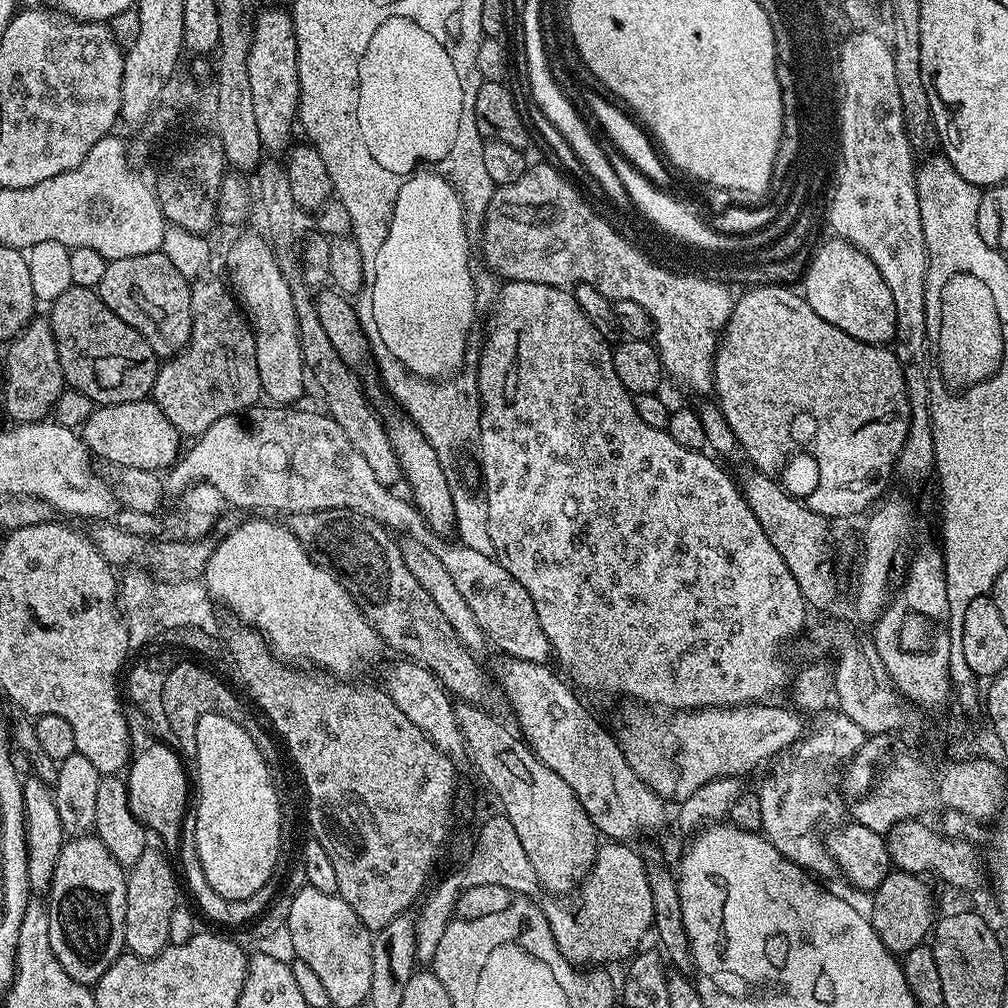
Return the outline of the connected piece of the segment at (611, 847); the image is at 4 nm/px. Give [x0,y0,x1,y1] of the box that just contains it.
[577,841,653,966]

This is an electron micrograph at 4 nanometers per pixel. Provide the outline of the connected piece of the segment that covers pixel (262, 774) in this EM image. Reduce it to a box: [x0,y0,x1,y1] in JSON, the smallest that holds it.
[194,712,280,898]

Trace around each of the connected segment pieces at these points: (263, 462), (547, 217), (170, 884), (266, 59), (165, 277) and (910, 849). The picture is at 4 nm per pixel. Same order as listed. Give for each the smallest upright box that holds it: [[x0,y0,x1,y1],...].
[[161,406,553,664],[480,162,734,396],[124,848,178,959],[248,8,300,154],[98,251,192,358],[886,818,986,892]]

